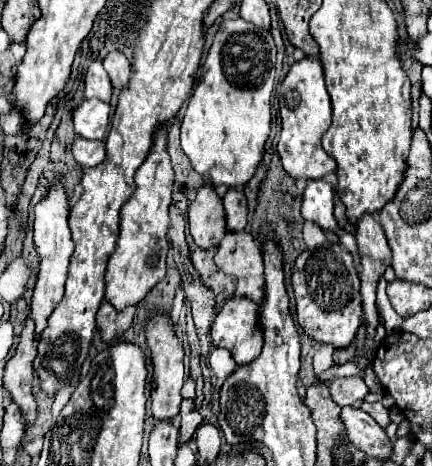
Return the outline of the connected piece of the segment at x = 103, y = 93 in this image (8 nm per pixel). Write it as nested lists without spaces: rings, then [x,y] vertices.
[[[95,60],[85,72],[85,98],[99,98],[103,102],[111,98],[111,82],[101,60]]]

